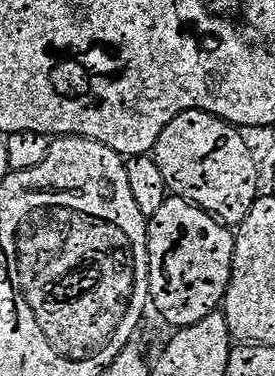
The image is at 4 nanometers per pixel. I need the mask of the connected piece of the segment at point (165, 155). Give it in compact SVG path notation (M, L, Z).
M184 111L159 137L155 158L170 192L186 199L226 225L240 225L259 197L254 158L240 130L205 111Z

